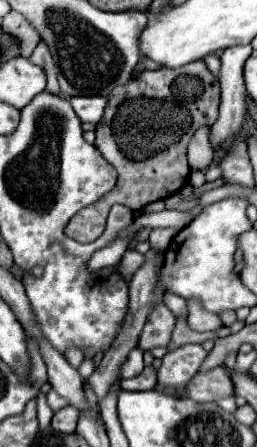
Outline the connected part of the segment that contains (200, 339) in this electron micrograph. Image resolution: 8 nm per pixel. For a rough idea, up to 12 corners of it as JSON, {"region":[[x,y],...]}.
{"region":[[176,317],[172,343],[176,349],[186,343],[204,343],[216,339],[218,333],[198,333],[186,323],[186,317]]}

